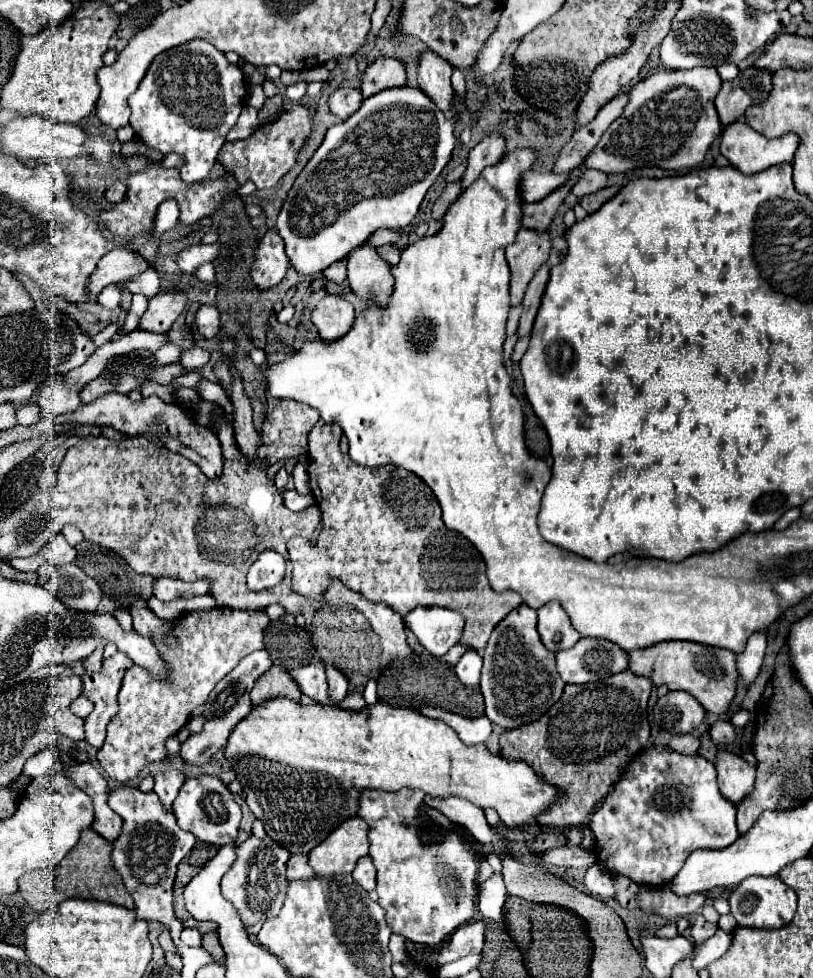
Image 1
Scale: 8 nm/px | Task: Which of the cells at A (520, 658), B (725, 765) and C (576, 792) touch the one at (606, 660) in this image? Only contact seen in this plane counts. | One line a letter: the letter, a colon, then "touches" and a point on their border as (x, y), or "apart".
A: touches (557, 671)
B: apart
C: touches (596, 680)

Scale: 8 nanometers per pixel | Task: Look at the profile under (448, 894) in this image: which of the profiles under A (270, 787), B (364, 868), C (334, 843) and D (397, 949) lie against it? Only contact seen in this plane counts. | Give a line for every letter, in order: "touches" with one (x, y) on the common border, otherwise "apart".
A: touches (386, 790)
B: touches (375, 869)
C: touches (367, 831)
D: touches (399, 934)

